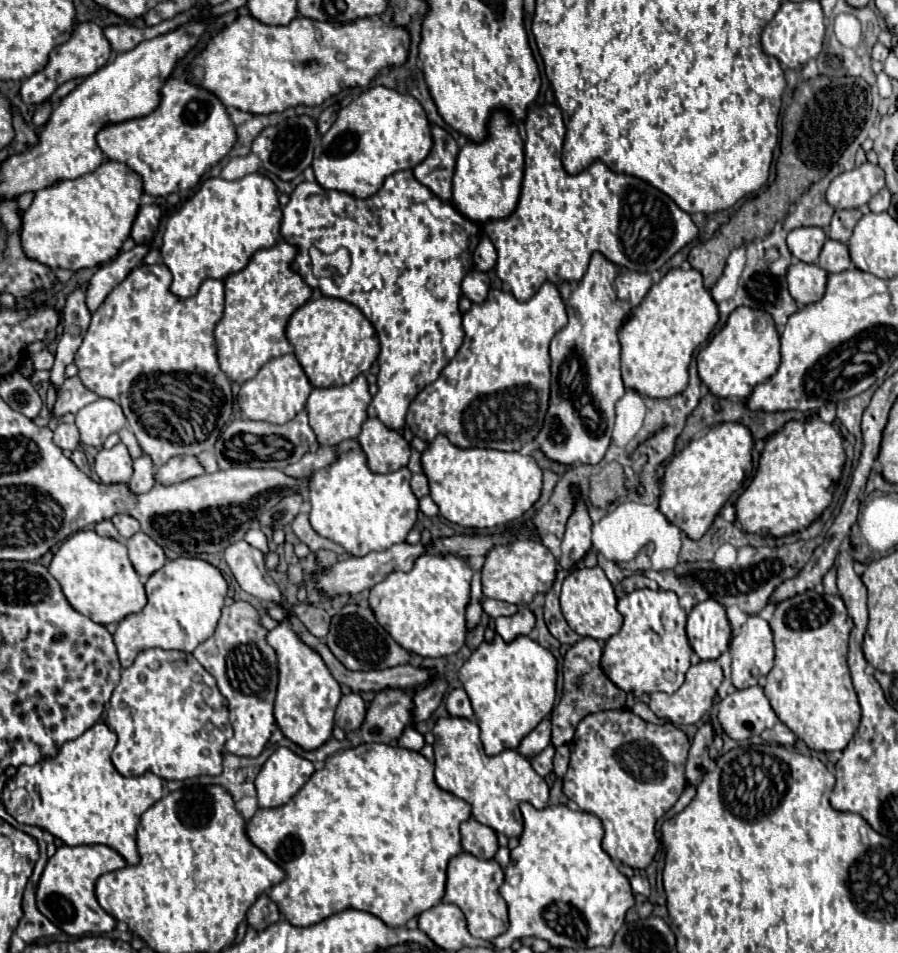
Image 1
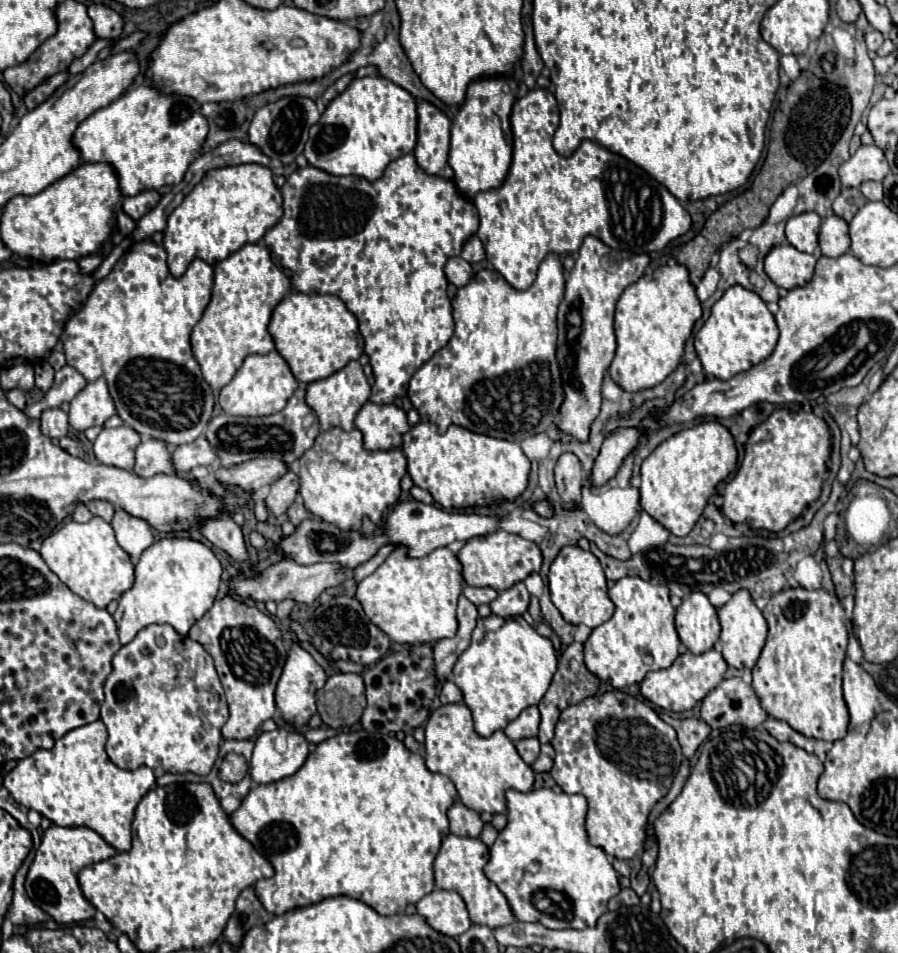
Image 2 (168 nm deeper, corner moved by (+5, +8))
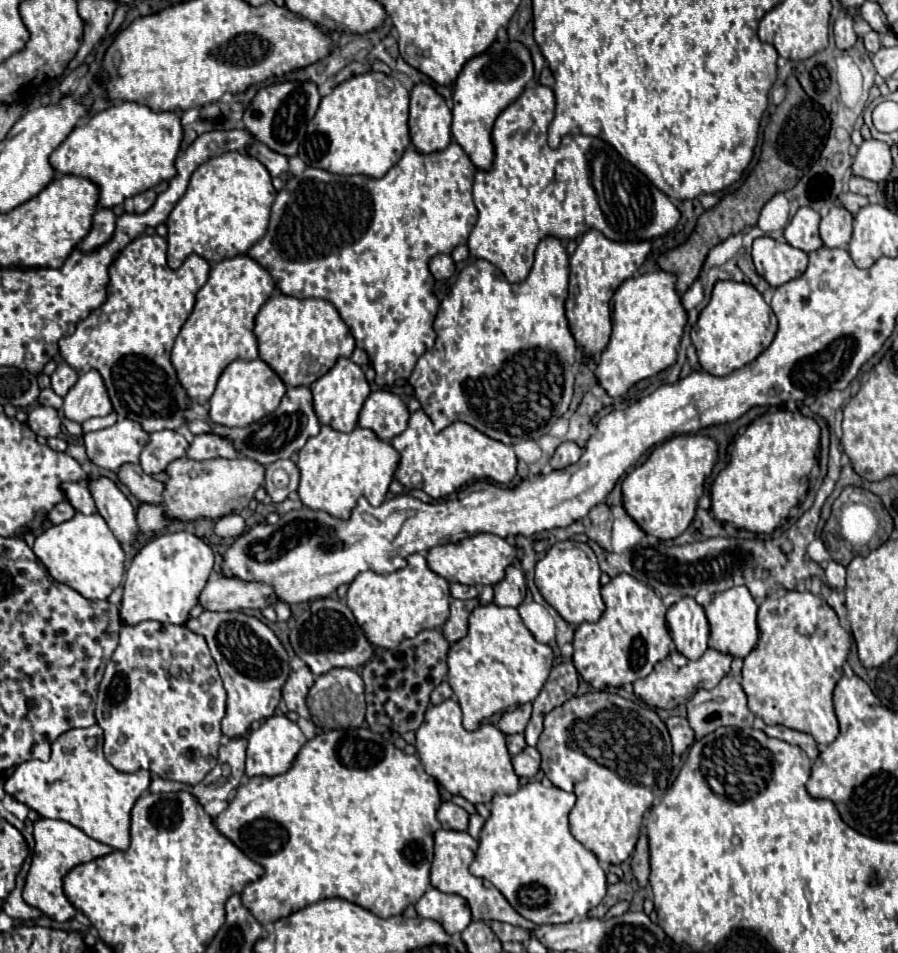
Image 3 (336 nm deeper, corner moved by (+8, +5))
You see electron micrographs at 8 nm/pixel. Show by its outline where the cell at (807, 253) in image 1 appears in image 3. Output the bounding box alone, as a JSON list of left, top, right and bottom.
[784,208,822,252]

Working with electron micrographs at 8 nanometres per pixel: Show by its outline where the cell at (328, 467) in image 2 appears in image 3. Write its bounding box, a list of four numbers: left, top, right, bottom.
[298,426,400,520]

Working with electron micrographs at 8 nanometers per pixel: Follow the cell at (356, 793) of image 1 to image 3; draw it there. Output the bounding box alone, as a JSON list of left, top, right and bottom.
[214,726,442,922]

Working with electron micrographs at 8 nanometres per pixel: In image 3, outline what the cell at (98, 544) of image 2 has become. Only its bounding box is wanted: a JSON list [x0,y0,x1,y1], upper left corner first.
[32,514,126,600]

